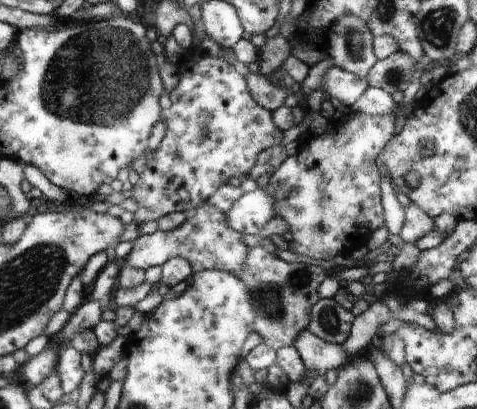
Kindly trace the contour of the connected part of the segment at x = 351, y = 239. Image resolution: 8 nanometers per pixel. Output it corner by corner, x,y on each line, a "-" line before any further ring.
354,112
350,120
331,123
325,134
313,134
307,145
301,145
295,156
288,156
284,163
267,178
265,191
274,198
276,214
288,224
292,240
288,242
290,252
318,260
330,261
334,256
349,256
362,246
367,246
372,233
385,225
381,199
381,174
376,158
382,153
388,140
393,138
396,114
369,116

